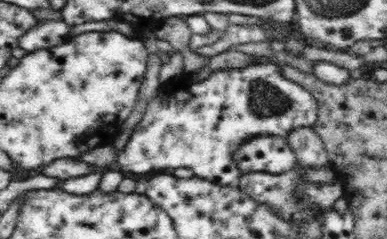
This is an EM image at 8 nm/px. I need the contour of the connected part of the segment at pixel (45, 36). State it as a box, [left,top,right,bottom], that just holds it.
[19,20,69,52]

